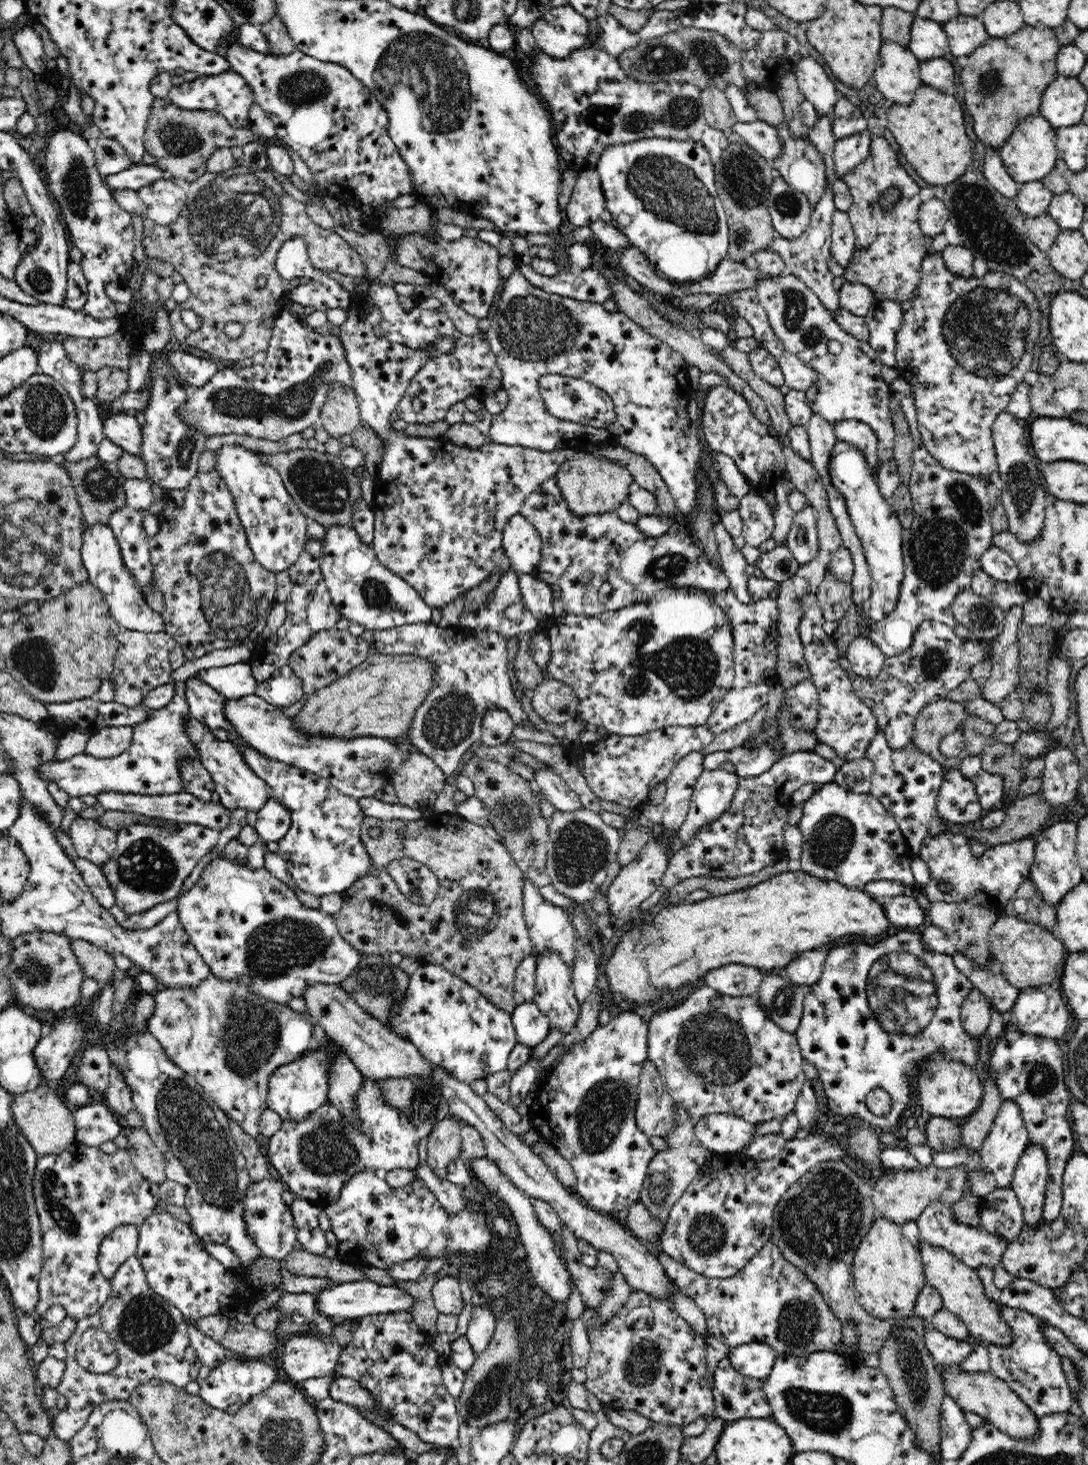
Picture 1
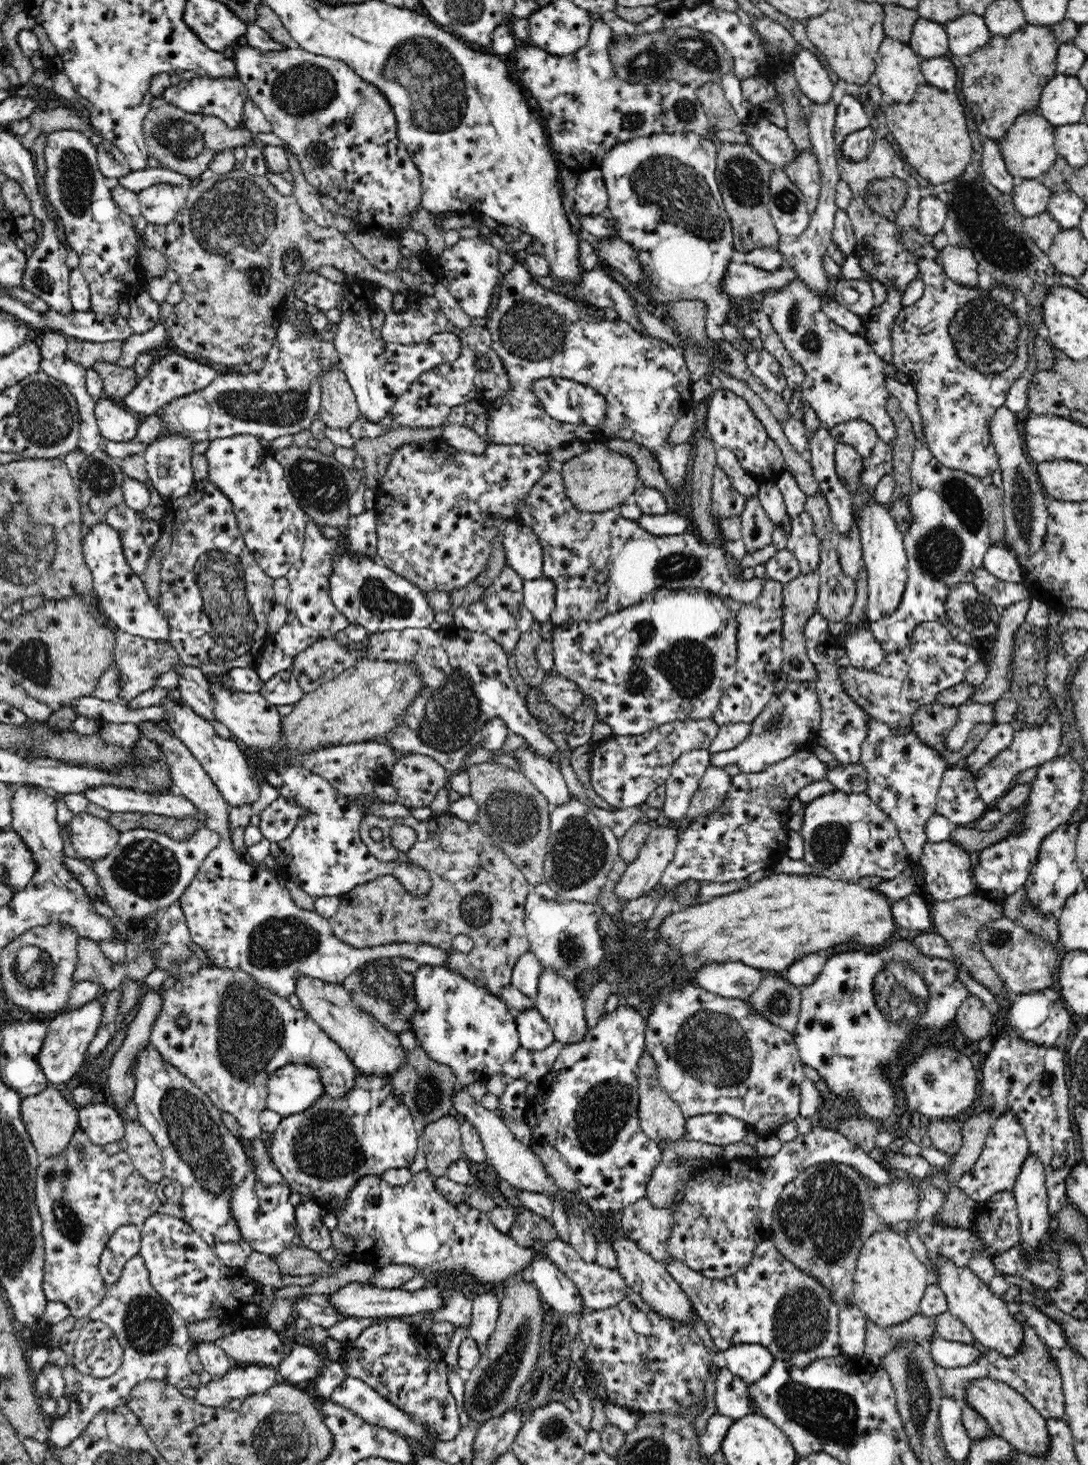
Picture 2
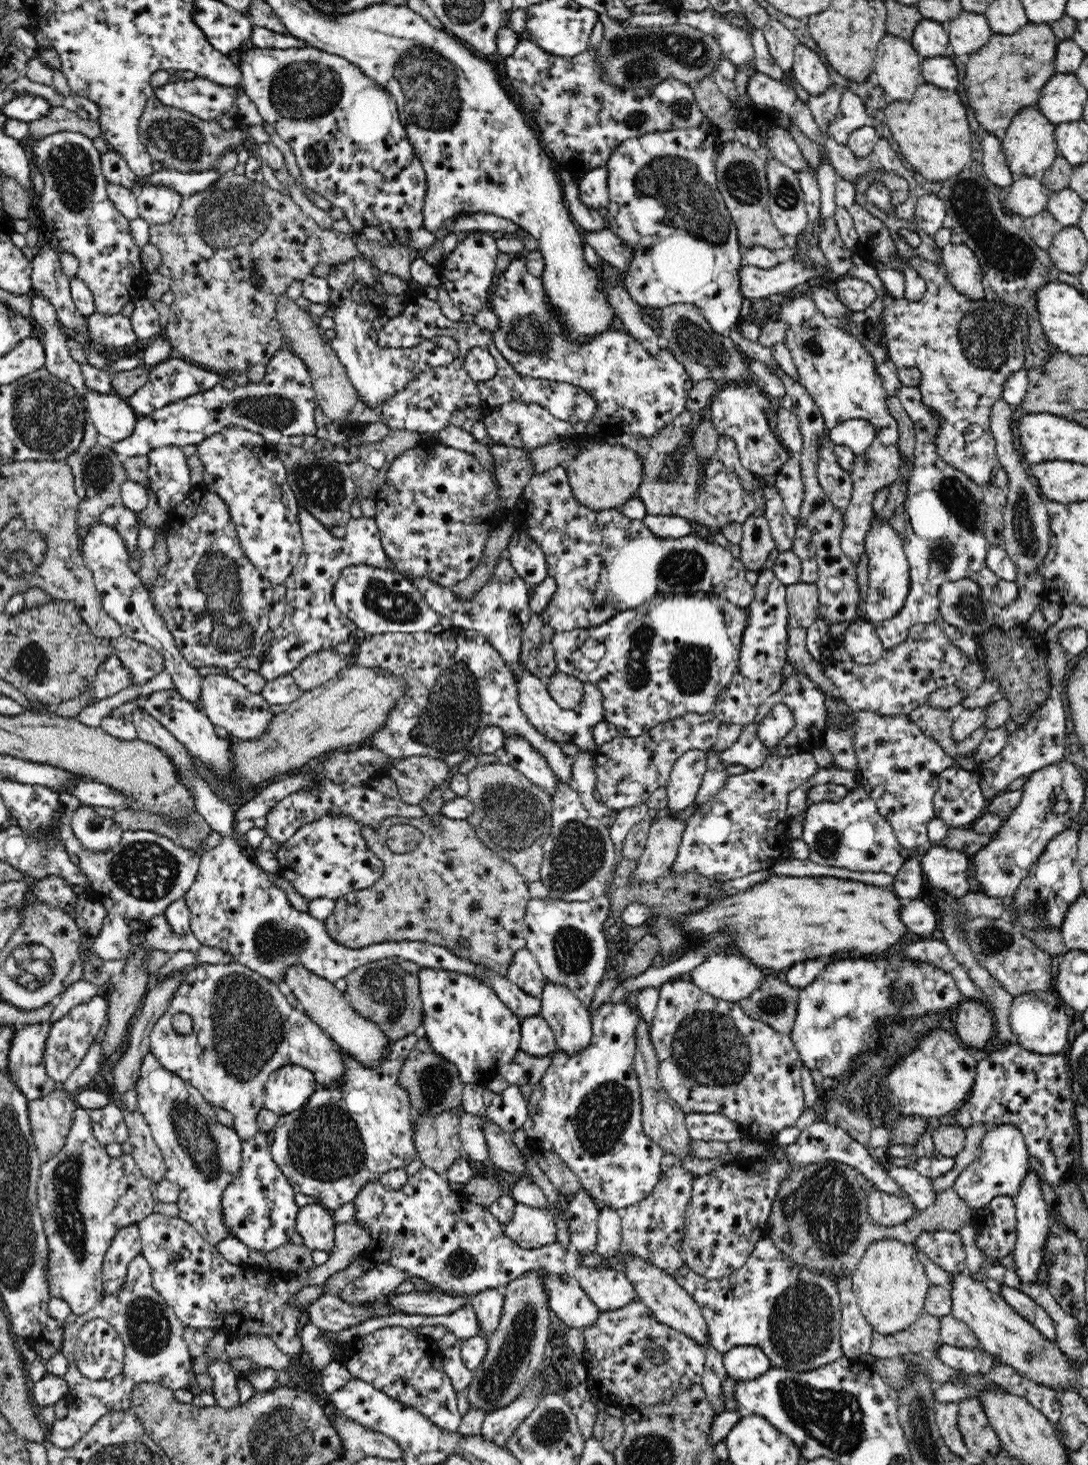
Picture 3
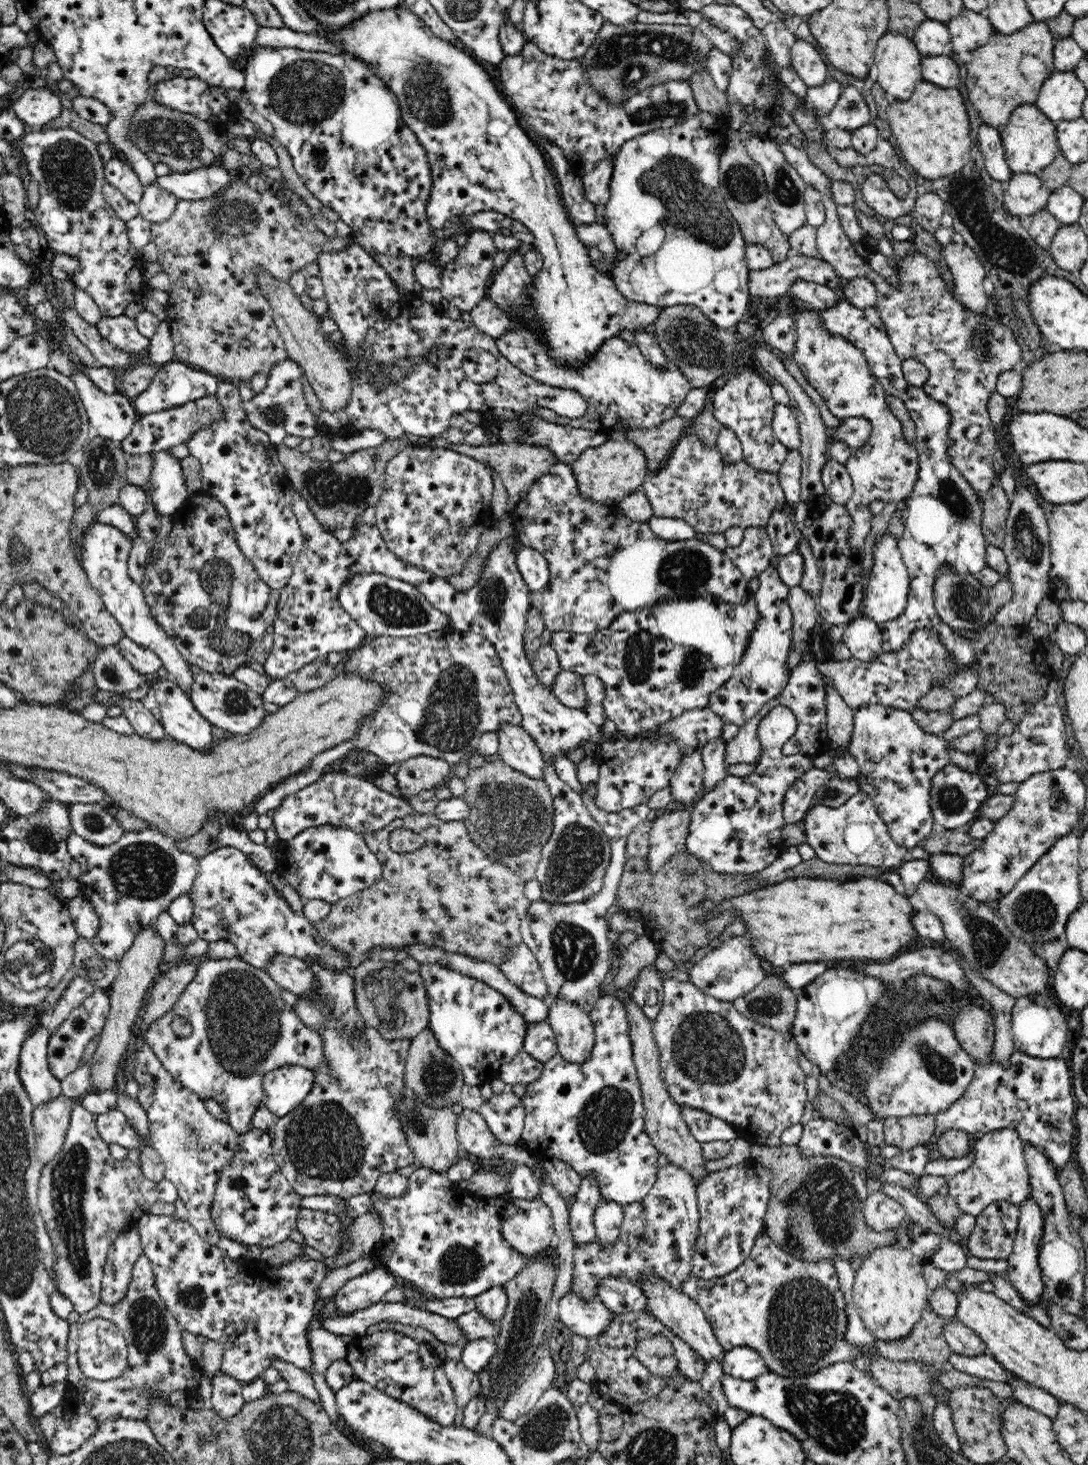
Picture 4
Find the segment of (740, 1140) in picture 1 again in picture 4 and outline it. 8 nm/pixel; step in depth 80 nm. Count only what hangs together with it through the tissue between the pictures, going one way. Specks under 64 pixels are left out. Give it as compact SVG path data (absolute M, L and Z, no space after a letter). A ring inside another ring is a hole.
M681 1107L683 1117L698 1142L728 1141L738 1138L736 1127L709 1112Z

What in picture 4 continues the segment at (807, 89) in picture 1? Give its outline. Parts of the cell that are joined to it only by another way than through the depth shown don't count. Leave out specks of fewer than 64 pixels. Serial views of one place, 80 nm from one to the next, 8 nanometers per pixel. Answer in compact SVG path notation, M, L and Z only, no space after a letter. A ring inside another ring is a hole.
M802 39L797 40L792 45L791 57L790 65L796 70L807 88L819 87L828 80L826 62L822 59L822 54L810 43Z

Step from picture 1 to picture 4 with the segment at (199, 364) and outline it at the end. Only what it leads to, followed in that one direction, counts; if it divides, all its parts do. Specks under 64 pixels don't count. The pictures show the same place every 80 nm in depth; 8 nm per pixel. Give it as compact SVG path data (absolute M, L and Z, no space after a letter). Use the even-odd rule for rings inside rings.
M173 361L158 366L150 386L133 398L131 404L136 409L136 412L142 416L143 414L150 414L184 404L188 400L196 400L196 398L202 398L202 396L215 394L219 382L220 380L216 376L196 370L184 363Z

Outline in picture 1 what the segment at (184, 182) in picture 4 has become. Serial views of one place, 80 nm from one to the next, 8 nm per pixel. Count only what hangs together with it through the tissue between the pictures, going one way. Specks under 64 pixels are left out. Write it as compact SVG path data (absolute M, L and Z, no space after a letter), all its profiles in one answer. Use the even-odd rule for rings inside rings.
M133 163L126 169L122 169L122 172L116 172L114 174L106 174L102 176L104 179L104 184L110 188L111 192L115 190L138 190L154 179L158 178L168 178L170 175L164 172L154 165L145 165L143 163Z

